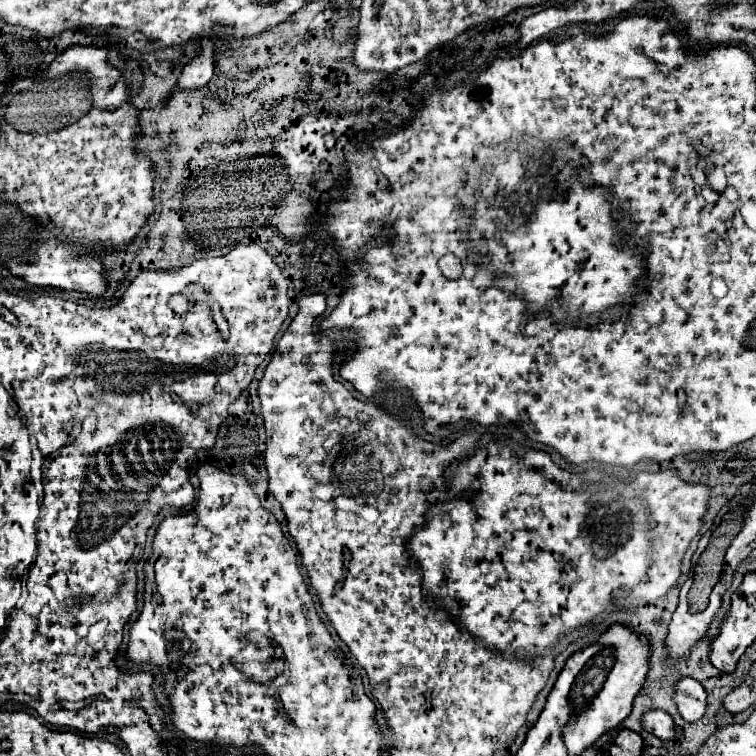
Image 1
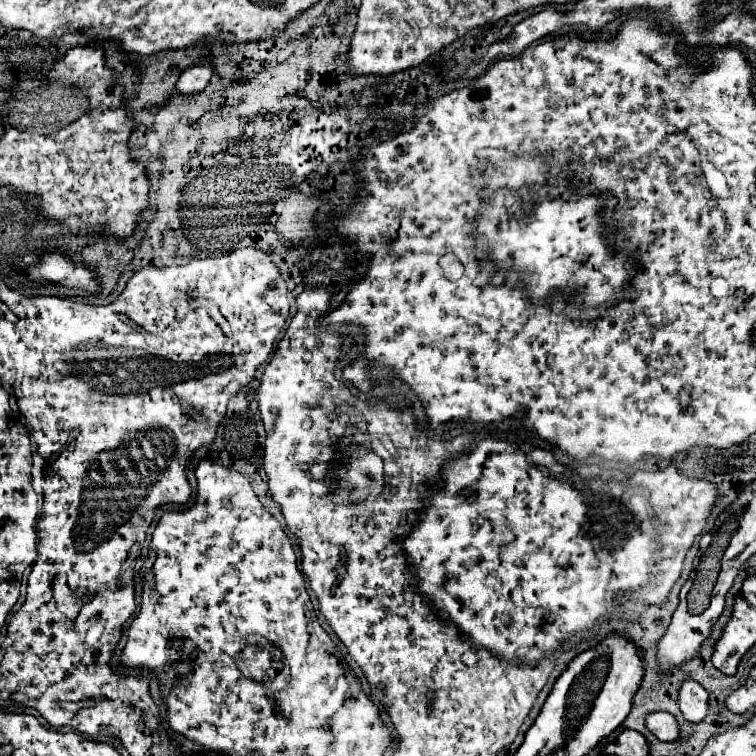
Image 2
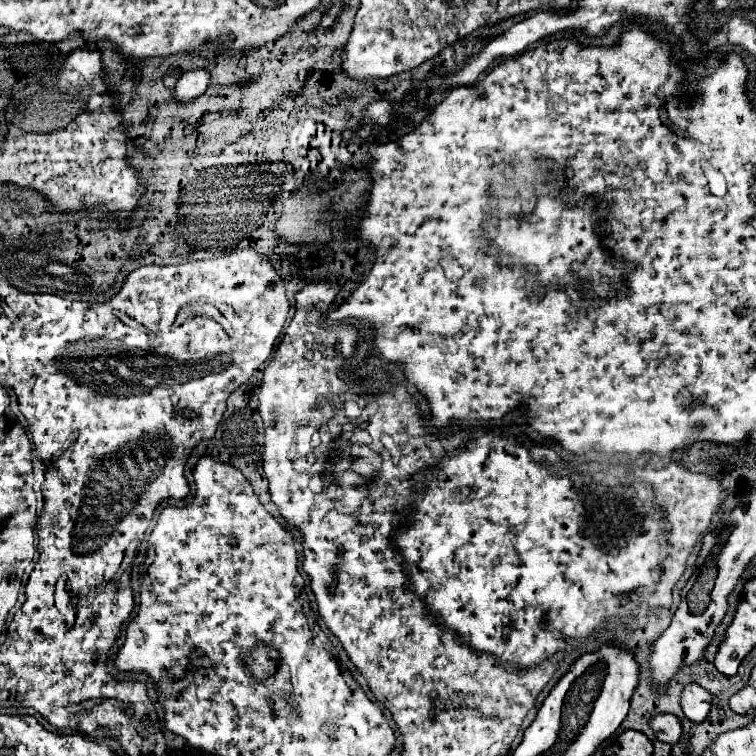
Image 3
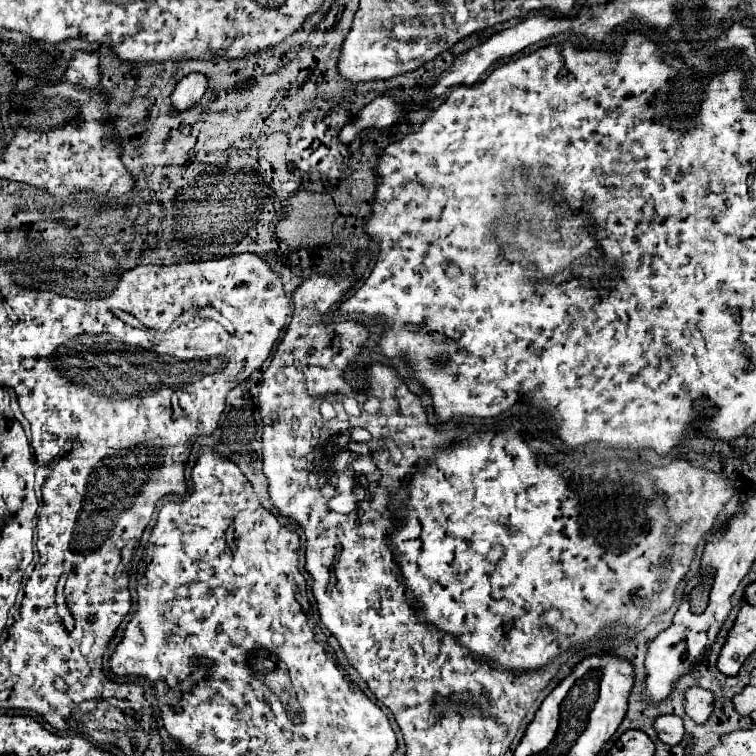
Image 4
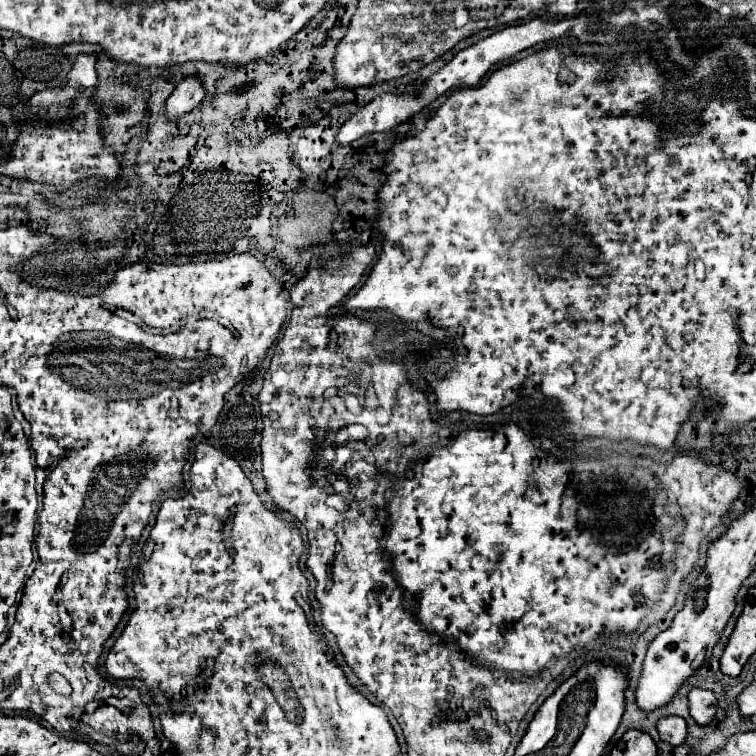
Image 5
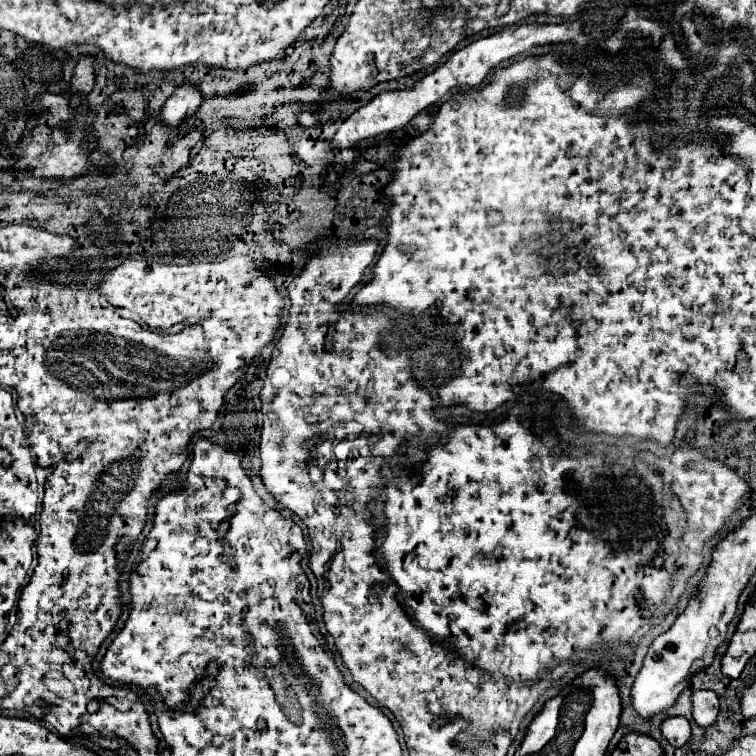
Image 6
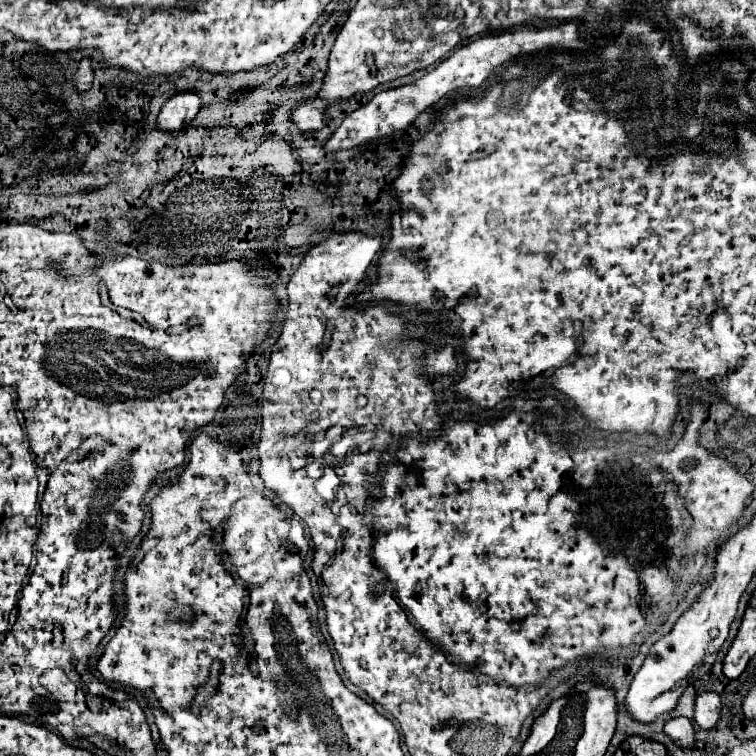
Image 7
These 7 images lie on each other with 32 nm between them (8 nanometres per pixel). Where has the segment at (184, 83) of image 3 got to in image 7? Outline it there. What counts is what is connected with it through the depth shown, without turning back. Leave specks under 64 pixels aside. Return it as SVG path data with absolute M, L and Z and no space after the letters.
M192 92L174 94L158 114L158 130L164 134L176 134L184 130L198 114L202 102Z

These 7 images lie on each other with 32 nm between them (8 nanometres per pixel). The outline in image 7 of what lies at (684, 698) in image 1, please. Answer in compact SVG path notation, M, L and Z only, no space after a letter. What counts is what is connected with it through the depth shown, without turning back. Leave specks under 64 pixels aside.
M702 692L696 696L696 706L694 706L694 722L708 730L714 728L720 720L722 712L722 698L716 692Z

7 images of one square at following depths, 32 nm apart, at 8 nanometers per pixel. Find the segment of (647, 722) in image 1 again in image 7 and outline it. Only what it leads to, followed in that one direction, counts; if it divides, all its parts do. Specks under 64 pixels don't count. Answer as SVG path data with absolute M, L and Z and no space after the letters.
M672 718L666 722L664 732L682 748L692 748L696 744L694 724L688 718Z

